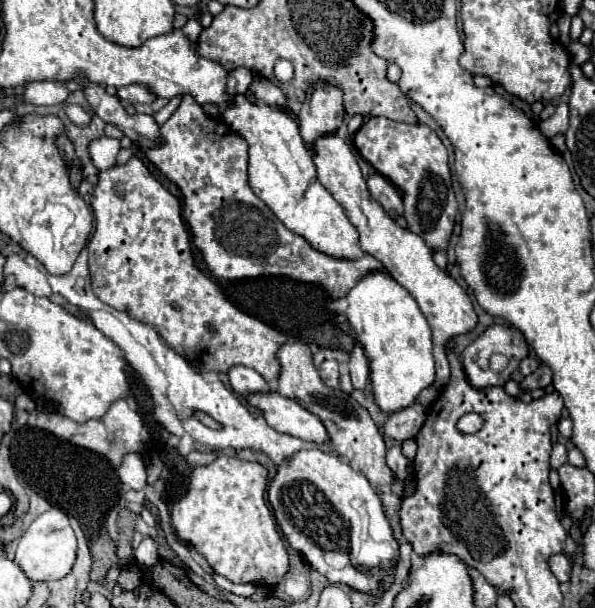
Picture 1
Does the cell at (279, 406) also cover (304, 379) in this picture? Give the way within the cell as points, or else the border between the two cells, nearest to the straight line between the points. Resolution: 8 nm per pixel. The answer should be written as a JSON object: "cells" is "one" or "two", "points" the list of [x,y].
{"cells":"two","points":[[273,387],[282,396],[296,400],[302,408],[306,408],[308,412],[318,416],[328,433],[329,441]]}

